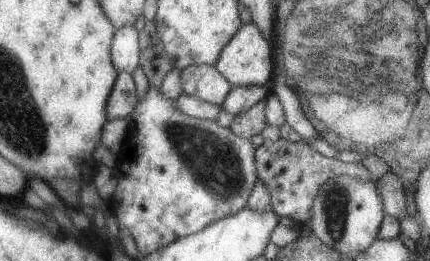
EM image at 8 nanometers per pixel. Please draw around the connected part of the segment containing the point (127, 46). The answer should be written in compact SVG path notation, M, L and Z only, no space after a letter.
M133 25L116 29L113 48L110 51L118 72L127 72L132 75L140 65L140 38Z

